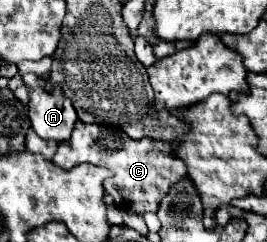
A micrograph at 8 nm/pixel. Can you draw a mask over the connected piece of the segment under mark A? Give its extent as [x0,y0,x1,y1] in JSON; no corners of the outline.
[28,84,78,142]

